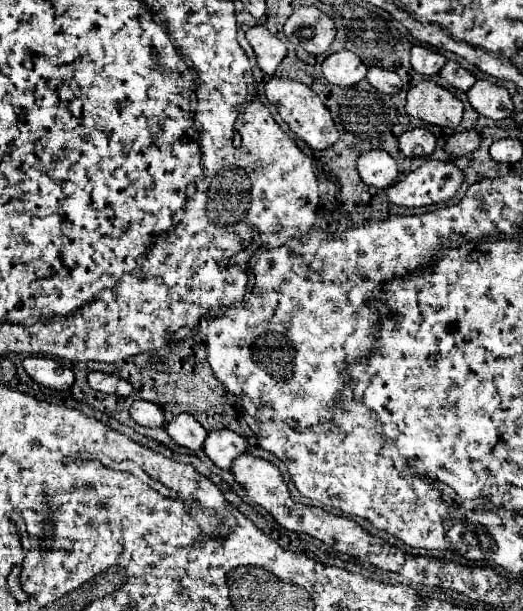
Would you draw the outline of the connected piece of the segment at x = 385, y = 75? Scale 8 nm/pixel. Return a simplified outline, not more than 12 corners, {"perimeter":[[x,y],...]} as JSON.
{"perimeter":[[369,69],[367,81],[377,91],[399,93],[399,75],[389,69]]}

